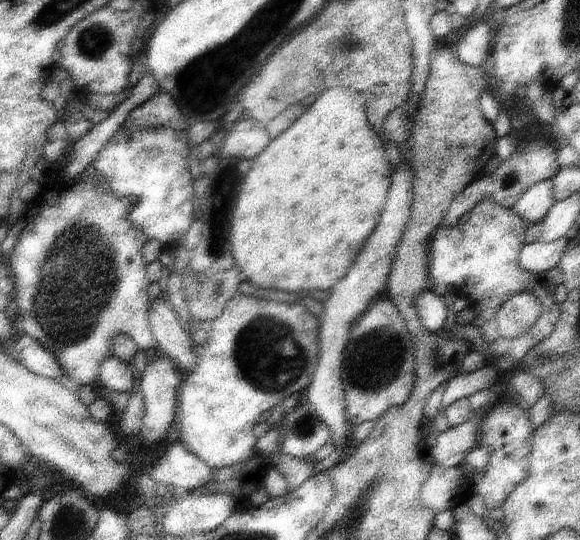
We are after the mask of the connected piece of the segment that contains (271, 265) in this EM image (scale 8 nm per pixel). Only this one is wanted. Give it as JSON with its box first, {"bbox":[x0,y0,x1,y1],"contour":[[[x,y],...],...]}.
{"bbox":[230,87,394,295],"contour":[[[350,87],[324,91],[288,131],[272,139],[254,159],[250,173],[238,189],[230,245],[242,279],[254,287],[280,289],[296,295],[318,289],[330,291],[342,281],[374,233],[388,201],[394,167],[388,163],[384,149],[384,141],[374,133],[366,117],[366,103],[358,91]]]}

